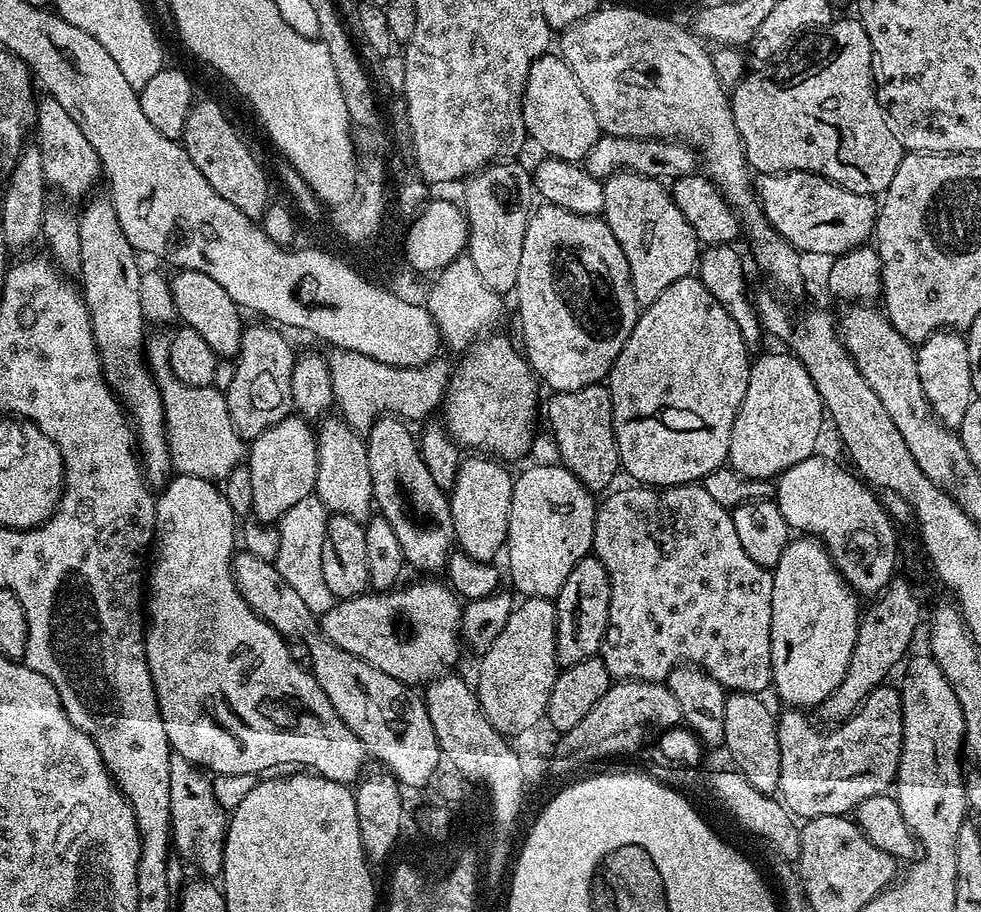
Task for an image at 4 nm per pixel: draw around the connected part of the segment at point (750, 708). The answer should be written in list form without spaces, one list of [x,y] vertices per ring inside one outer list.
[[[731,693],[724,704],[723,747],[727,749],[733,767],[764,795],[773,795],[780,787],[781,750],[778,746],[775,713],[753,693]]]

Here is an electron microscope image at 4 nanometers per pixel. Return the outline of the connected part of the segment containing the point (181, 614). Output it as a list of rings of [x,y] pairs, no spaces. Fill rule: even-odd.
[[[173,475],[164,485],[156,501],[156,534],[154,537],[154,553],[156,561],[151,561],[150,575],[146,580],[146,627],[144,629],[144,649],[146,662],[150,670],[150,678],[154,682],[154,694],[158,702],[158,710],[162,714],[162,726],[166,726],[166,738],[173,753],[182,755],[190,763],[207,770],[217,772],[220,776],[252,776],[255,772],[268,774],[271,768],[284,770],[287,764],[301,764],[301,769],[311,770],[315,775],[324,776],[330,782],[338,782],[349,786],[355,785],[365,775],[364,763],[370,757],[362,742],[354,732],[346,726],[346,722],[338,716],[329,698],[323,693],[312,673],[294,662],[288,649],[289,641],[278,633],[270,624],[257,616],[240,596],[232,577],[232,560],[238,548],[238,524],[232,513],[232,504],[219,492],[217,485],[210,480],[193,476]]]

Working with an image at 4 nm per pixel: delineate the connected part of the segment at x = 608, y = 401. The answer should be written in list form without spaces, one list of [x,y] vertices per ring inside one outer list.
[[[603,383],[591,384],[582,390],[570,392],[552,392],[548,400],[548,420],[552,423],[552,436],[556,439],[556,448],[560,451],[559,463],[569,468],[578,478],[578,482],[589,492],[599,494],[603,488],[613,487],[612,479],[621,471],[618,442],[612,425],[612,395]]]

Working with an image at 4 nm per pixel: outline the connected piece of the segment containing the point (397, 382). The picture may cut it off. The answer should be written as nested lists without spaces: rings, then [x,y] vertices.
[[[332,350],[329,353],[326,359],[333,380],[335,407],[340,407],[339,415],[360,434],[367,433],[380,417],[387,415],[405,422],[427,421],[431,417],[428,415],[444,403],[450,368],[443,364],[443,359],[437,358],[421,368],[395,368],[357,352]]]

